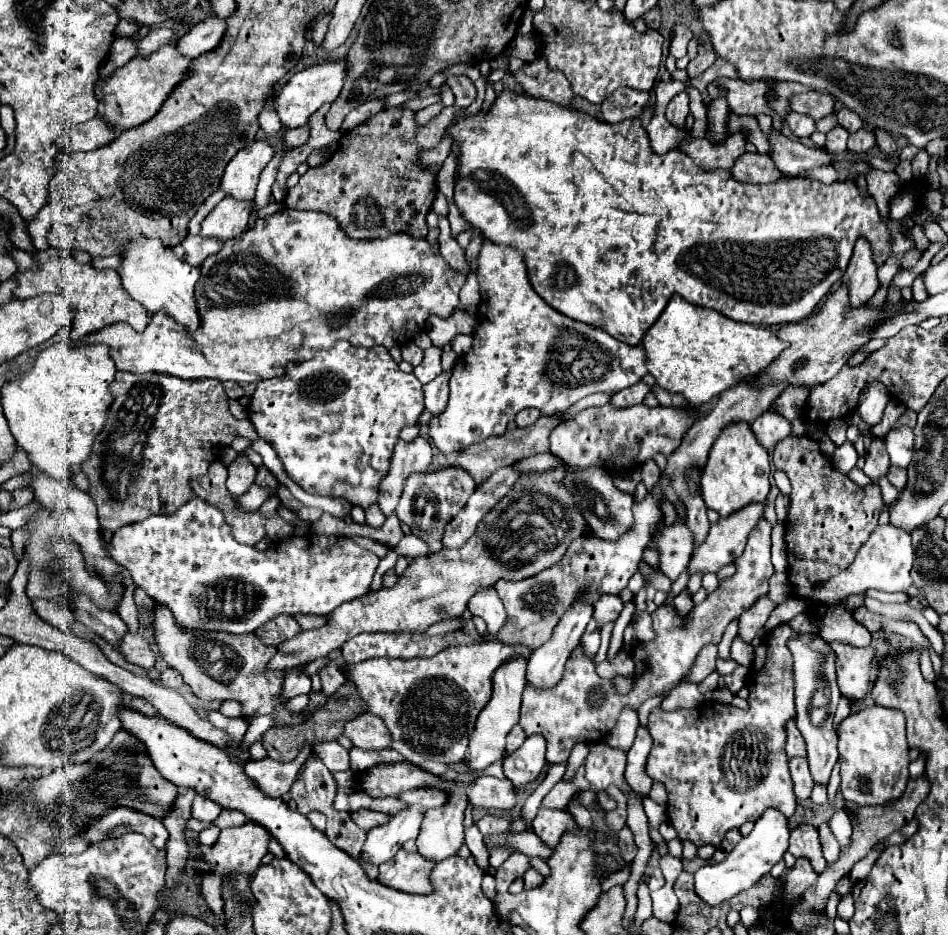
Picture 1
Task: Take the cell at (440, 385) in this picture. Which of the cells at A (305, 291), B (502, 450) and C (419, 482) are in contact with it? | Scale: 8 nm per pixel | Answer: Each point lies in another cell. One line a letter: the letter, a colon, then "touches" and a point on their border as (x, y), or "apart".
A: apart
B: apart
C: apart

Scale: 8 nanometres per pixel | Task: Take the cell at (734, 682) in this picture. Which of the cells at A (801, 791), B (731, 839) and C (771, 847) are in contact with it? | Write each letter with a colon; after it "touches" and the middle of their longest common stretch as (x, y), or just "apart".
A: touches (791, 781)
B: touches (730, 829)
C: touches (773, 808)

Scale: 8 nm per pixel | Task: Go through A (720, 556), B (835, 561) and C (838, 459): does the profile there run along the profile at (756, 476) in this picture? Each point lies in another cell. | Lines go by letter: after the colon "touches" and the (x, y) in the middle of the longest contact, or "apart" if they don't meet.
A: touches (742, 507)
B: touches (770, 459)
C: apart

